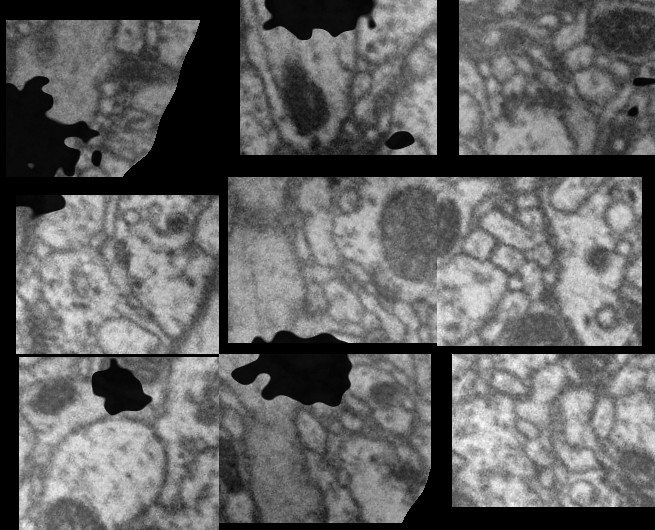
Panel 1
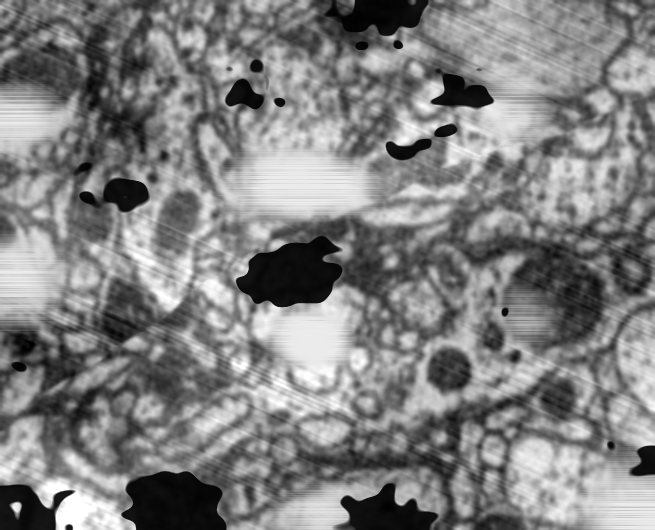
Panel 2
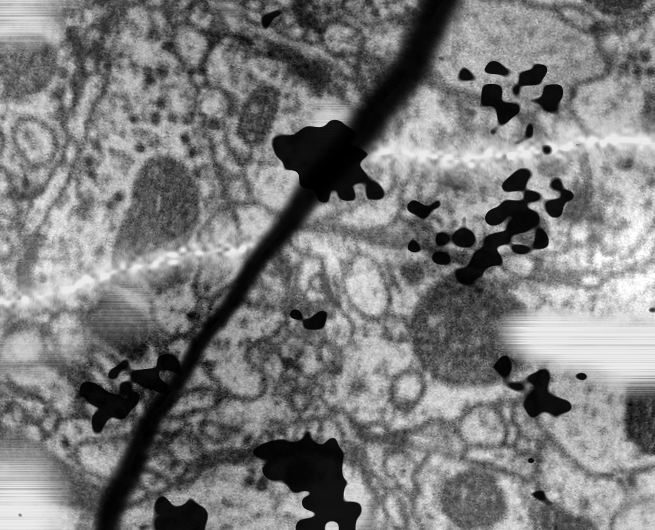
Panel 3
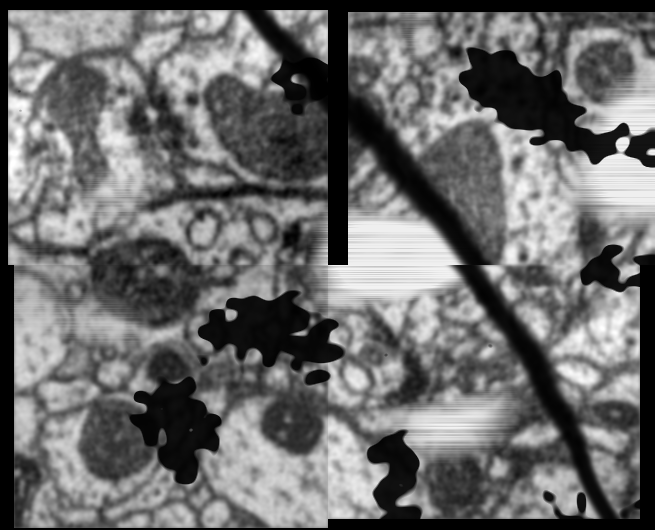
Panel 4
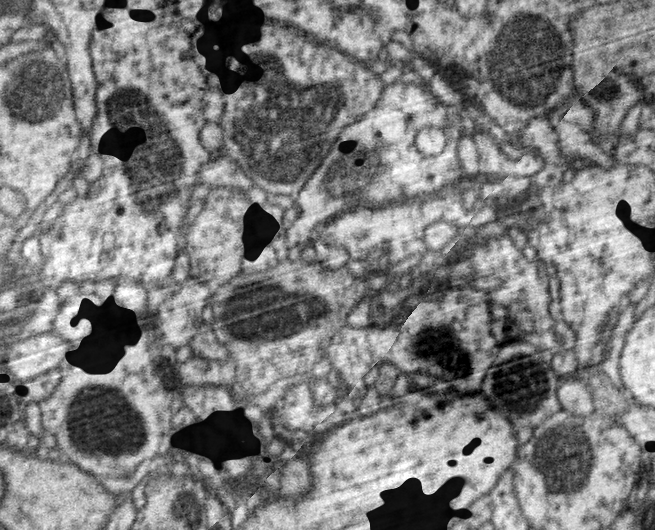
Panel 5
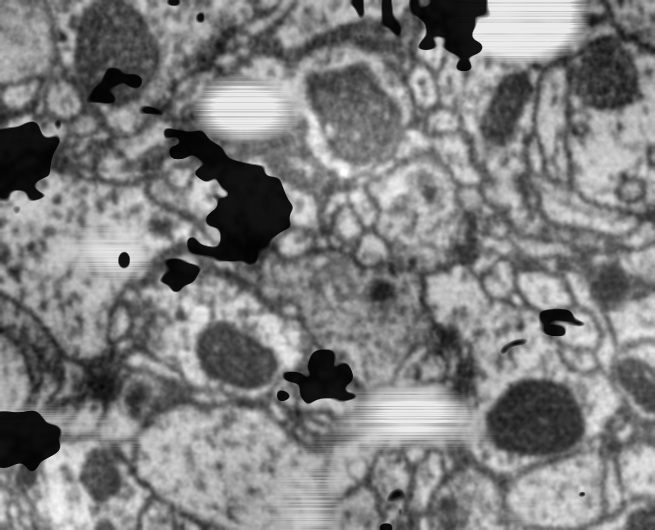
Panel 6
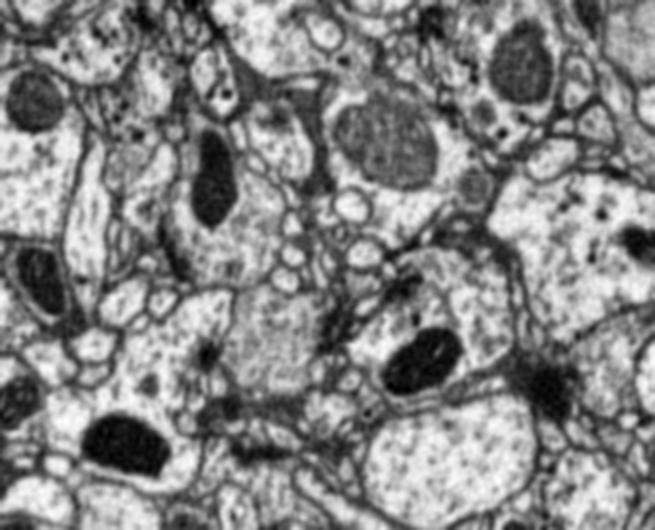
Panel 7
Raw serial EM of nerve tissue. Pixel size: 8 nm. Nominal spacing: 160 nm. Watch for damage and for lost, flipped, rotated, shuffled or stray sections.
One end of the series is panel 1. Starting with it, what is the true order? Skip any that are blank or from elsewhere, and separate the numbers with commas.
1, 2, 3, 4, 5, 6, 7

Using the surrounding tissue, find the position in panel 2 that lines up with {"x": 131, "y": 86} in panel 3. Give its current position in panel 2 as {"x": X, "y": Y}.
{"x": 148, "y": 96}

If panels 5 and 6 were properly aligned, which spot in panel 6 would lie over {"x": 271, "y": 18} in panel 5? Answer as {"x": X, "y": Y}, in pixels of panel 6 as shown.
{"x": 369, "y": 3}

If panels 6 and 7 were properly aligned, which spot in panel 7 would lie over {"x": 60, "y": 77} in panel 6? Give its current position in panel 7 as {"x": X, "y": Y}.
{"x": 577, "y": 78}

